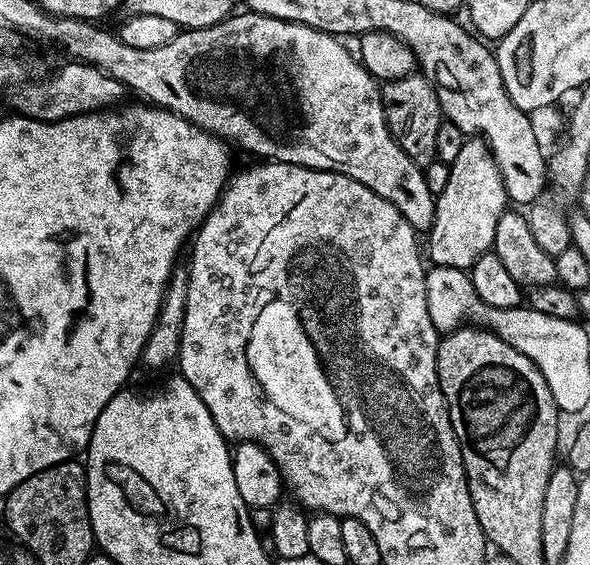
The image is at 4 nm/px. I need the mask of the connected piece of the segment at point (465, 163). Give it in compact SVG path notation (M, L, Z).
M464 138L461 153L453 157L449 166L449 185L436 198L435 224L425 239L425 255L437 266L470 269L477 257L494 248L497 221L508 210L509 200L497 161L493 161L491 150L482 139Z

